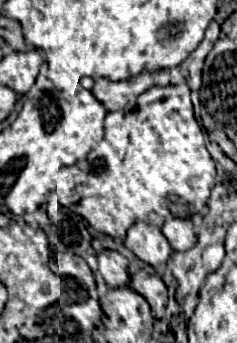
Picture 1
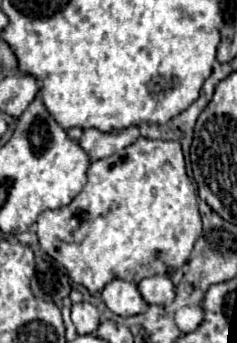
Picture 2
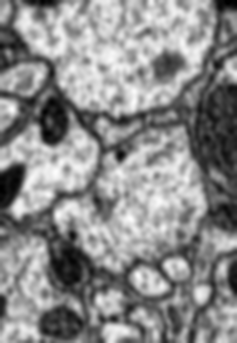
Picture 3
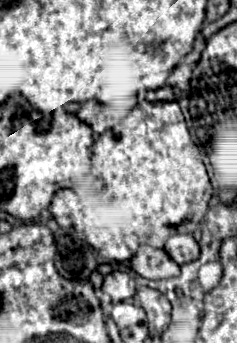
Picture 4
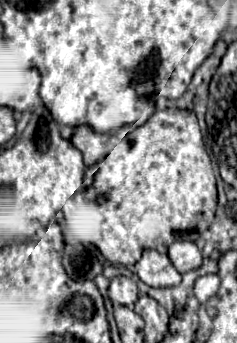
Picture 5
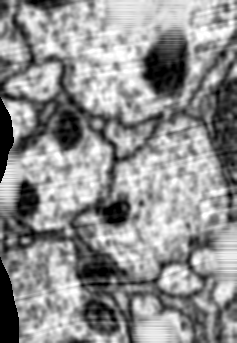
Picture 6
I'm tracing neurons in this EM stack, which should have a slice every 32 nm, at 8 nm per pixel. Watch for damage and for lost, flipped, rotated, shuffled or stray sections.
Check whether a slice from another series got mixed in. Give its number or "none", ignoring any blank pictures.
none

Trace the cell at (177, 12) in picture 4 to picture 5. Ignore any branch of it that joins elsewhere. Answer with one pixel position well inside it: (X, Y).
(118, 40)

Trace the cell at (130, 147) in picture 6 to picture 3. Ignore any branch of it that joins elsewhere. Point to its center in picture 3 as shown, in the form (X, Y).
(110, 135)

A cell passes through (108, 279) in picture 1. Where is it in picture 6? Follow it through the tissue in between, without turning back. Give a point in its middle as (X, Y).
(145, 308)

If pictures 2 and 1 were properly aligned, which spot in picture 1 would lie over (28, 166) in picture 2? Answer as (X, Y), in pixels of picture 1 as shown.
(38, 146)

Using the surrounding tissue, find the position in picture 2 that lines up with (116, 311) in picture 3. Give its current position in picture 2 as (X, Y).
(90, 327)

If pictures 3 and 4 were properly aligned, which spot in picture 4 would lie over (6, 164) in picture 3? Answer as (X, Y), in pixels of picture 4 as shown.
(2, 159)

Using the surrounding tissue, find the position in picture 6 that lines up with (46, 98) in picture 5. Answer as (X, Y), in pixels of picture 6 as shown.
(73, 88)

